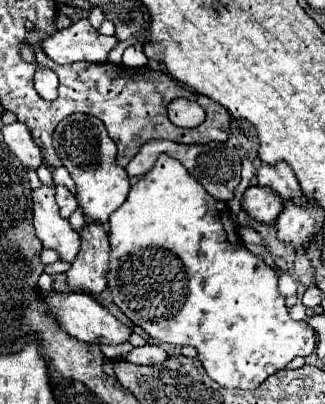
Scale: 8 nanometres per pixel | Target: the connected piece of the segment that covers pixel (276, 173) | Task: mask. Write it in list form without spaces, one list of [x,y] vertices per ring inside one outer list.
[[[263,163],[257,171],[257,179],[259,179],[259,187],[269,187],[275,195],[283,199],[283,203],[291,201],[295,205],[301,205],[301,197],[303,197],[301,187],[297,183],[295,173],[285,163],[277,163],[275,167]]]

